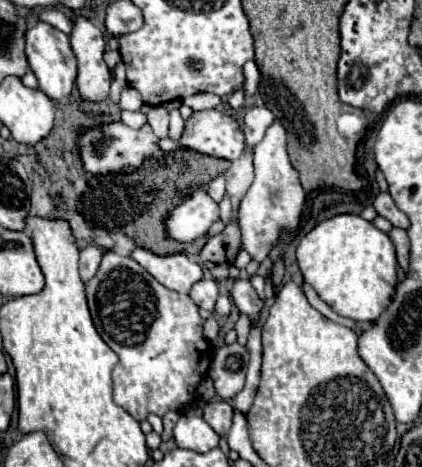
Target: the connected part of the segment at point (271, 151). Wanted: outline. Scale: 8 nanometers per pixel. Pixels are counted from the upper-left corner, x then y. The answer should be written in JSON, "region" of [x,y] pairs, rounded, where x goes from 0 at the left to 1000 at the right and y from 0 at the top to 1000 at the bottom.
{"region":[[[649,261],[630,278],[626,300],[602,313],[602,360],[607,381],[569,433],[569,493],[578,535],[611,561],[621,561],[635,540],[654,527],[668,497],[701,497],[716,480],[730,411],[711,394],[706,364],[687,351],[678,325],[678,278],[664,261]]]}

